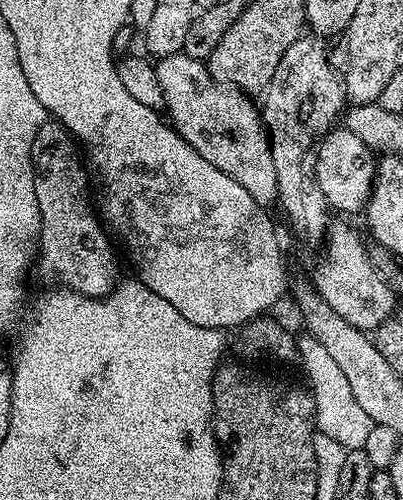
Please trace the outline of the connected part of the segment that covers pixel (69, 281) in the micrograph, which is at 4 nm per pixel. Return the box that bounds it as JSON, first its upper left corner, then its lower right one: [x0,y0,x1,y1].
[32,120,117,298]

